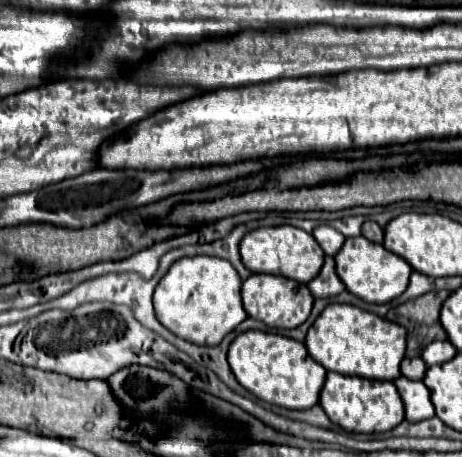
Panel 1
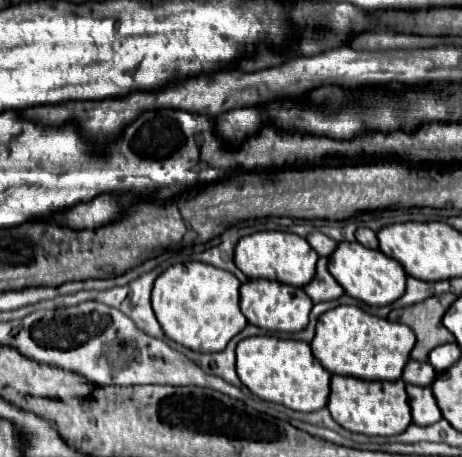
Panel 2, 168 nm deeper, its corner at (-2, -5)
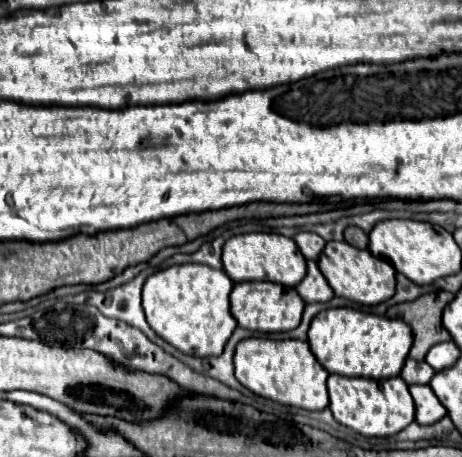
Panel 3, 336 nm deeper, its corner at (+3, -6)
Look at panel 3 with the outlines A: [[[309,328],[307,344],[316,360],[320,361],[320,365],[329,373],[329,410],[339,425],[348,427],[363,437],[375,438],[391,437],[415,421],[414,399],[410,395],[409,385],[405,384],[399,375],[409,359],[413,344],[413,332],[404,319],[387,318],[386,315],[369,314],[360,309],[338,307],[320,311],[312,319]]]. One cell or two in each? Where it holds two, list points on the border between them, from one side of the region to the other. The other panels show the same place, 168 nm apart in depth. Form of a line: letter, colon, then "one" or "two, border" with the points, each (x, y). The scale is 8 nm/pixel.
A: two, border (329, 374), (340, 373), (346, 376), (363, 376), (374, 379), (398, 375)

